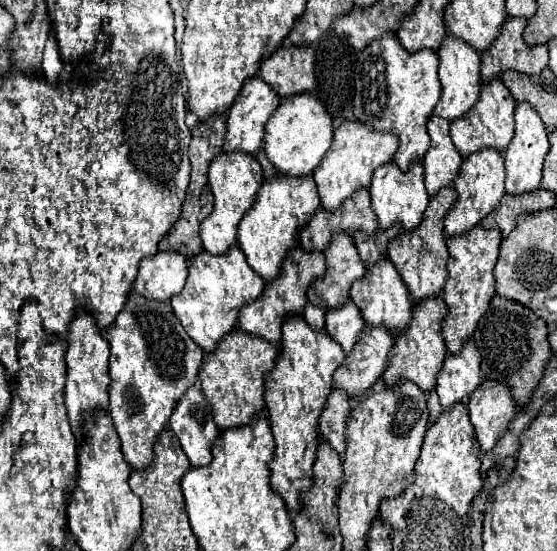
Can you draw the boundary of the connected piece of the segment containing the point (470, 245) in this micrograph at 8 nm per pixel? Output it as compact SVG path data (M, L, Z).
M481 225L473 227L471 231L463 235L447 237L449 247L449 261L447 261L447 283L443 289L443 299L449 307L447 317L441 323L441 335L445 339L445 345L451 353L461 351L463 343L471 339L479 315L483 315L489 309L491 297L495 295L495 263L499 257L499 245L501 245L501 231L499 229L483 229Z

